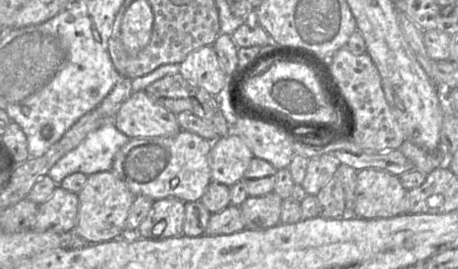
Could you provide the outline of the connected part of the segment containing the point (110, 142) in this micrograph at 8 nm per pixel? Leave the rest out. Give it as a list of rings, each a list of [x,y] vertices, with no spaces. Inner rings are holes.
[[[108,121],[89,133],[76,148],[60,158],[47,175],[59,185],[65,177],[73,173],[90,176],[111,171],[115,155],[130,140],[112,121]]]

